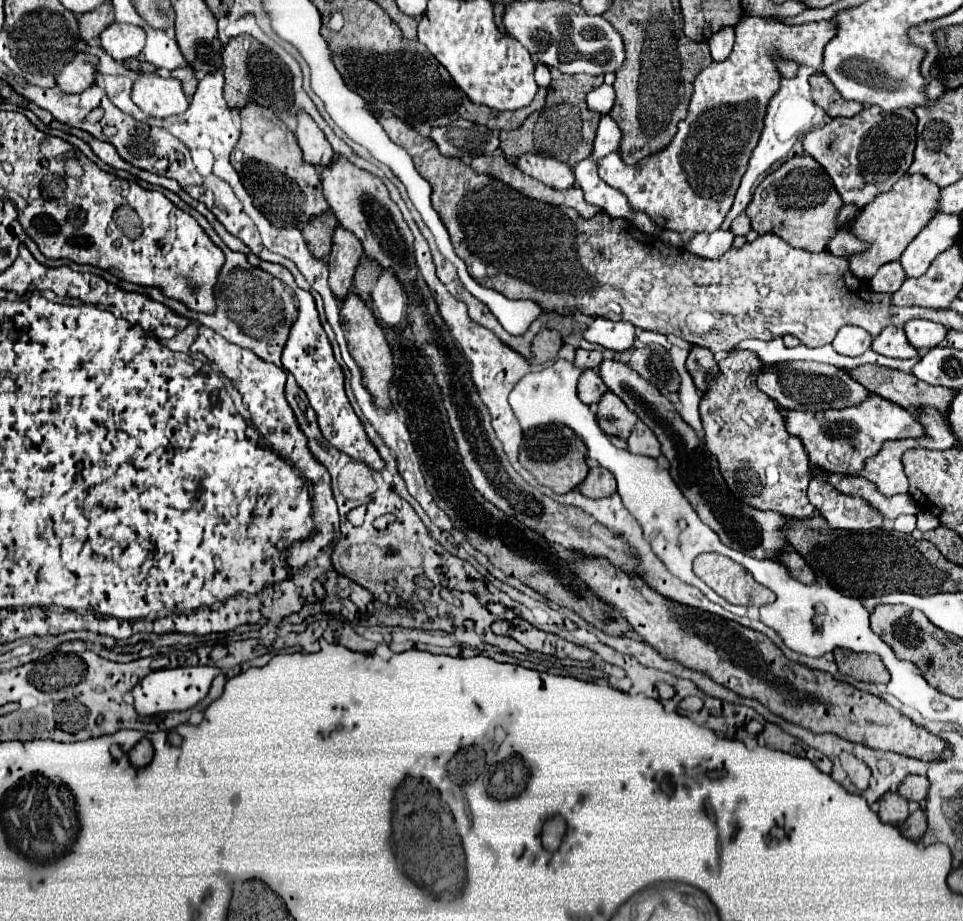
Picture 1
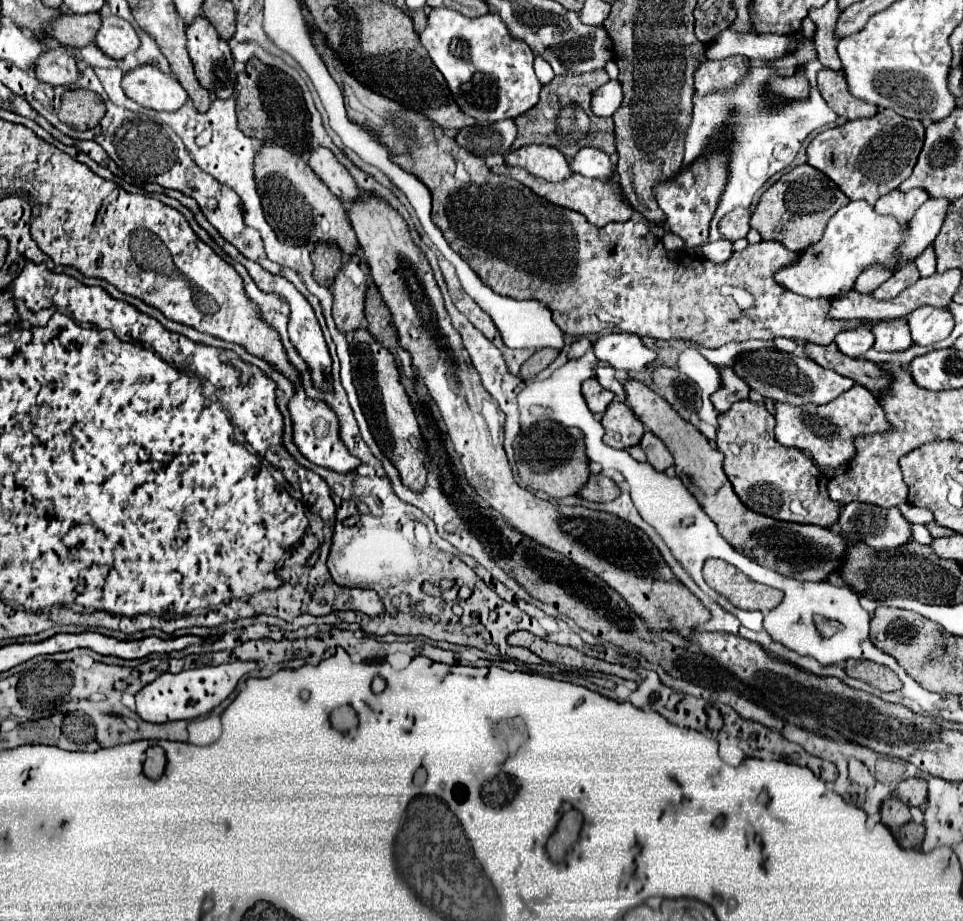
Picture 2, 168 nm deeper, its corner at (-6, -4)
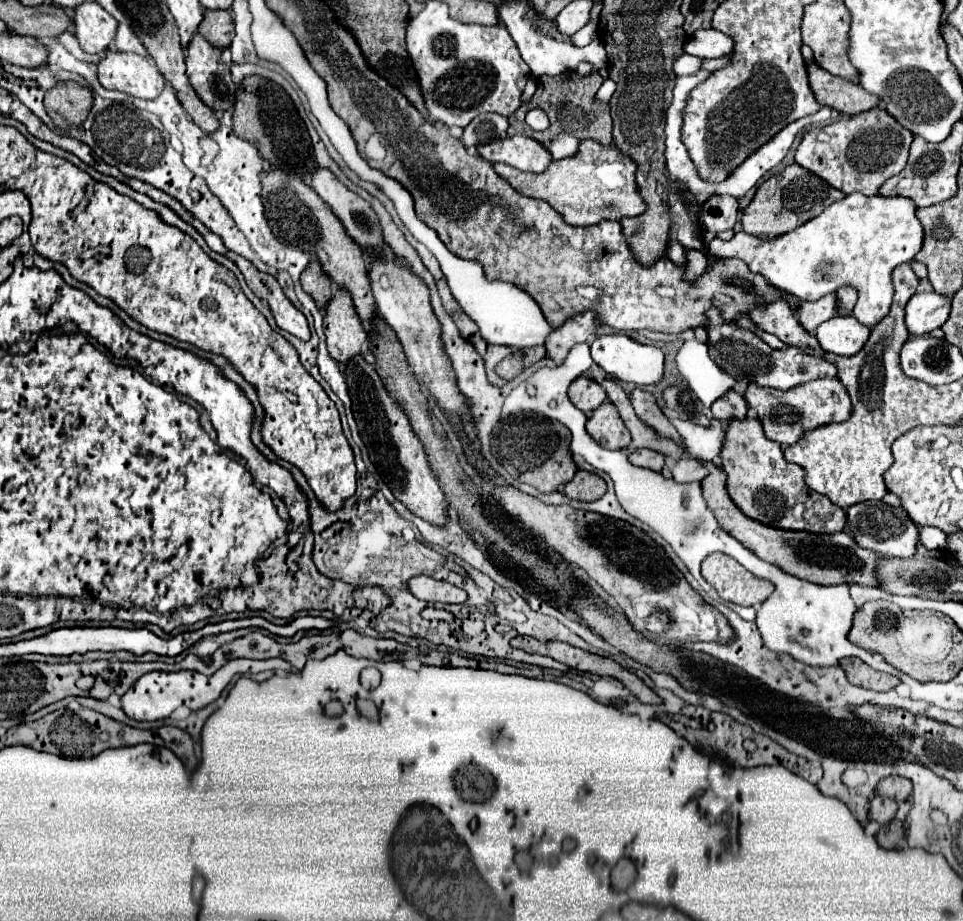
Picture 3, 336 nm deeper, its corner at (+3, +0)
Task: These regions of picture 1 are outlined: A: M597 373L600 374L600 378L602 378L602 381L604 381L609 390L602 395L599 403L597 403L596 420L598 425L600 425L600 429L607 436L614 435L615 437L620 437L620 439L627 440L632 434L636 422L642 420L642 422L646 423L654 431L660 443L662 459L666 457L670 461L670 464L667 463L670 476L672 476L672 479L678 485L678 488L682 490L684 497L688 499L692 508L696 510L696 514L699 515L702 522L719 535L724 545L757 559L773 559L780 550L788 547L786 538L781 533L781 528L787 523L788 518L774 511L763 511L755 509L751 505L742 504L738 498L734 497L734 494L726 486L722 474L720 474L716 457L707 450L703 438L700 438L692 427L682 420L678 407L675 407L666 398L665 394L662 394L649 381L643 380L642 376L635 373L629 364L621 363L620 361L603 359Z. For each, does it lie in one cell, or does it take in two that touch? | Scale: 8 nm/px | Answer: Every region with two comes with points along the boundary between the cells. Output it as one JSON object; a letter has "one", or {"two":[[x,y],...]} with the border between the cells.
{"A":{"two":[[609,391],[613,392],[639,419]]}}

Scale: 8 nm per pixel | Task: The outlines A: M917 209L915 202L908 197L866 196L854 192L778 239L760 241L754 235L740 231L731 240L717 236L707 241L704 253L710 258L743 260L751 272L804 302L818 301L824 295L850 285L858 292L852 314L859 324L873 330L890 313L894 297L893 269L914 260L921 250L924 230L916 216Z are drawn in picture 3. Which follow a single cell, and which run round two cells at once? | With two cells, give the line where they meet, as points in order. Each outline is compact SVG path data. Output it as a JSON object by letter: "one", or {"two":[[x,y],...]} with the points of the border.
{"A":"one"}

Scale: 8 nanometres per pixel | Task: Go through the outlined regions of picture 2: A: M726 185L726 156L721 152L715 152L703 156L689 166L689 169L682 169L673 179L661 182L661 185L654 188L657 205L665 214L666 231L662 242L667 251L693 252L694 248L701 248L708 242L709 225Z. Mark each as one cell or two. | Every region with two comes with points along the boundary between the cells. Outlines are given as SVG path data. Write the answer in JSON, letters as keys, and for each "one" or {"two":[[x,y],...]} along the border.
{"A":{"two":[[666,230],[668,229],[677,234],[682,239],[685,249]]}}

